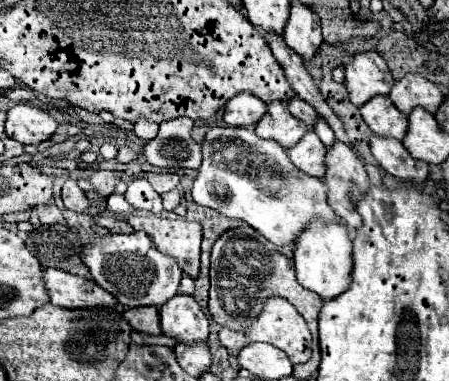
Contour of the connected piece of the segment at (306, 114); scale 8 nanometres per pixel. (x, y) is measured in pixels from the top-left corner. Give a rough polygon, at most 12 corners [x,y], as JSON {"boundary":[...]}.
{"boundary":[[297,95],[285,103],[291,115],[313,125],[317,111]]}

